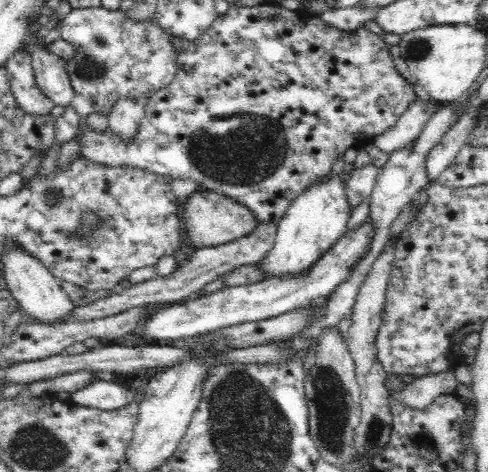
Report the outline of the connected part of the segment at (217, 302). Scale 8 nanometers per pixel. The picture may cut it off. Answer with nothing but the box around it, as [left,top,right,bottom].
[145,219,375,343]

